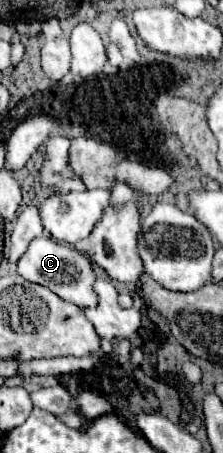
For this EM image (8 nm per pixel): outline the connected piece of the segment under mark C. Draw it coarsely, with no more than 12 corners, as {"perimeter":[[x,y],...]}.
{"perimeter":[[33,239],[17,273],[77,307],[95,307],[95,273],[79,251]]}

